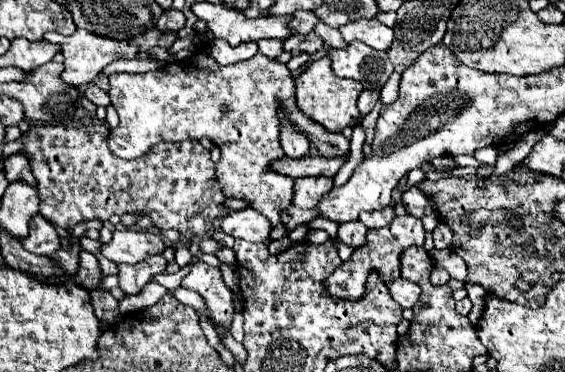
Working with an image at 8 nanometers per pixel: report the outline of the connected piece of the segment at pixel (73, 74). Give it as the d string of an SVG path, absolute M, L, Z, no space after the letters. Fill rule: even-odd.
M76 29L74 35L64 37L58 35L54 31L44 35L46 41L60 45L60 51L64 55L64 71L62 71L62 81L72 85L72 87L86 87L88 83L92 83L92 79L100 73L102 67L106 67L108 63L116 61L116 59L134 59L138 53L138 47L132 45L130 41L114 41L114 39L106 39L100 37L96 33L88 33L86 29Z

